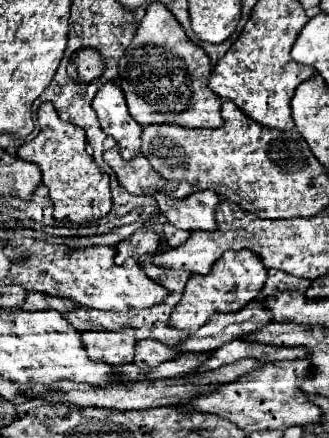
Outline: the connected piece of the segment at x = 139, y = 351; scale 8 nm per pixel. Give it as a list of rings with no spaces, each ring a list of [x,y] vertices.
[[[139,340],[135,348],[133,364],[139,368],[149,368],[173,358],[177,358],[177,348],[169,348],[159,340]]]

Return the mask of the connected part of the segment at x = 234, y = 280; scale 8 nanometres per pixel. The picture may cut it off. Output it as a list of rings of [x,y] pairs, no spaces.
[[[229,250],[213,264],[209,274],[205,274],[205,276],[193,274],[187,280],[183,298],[171,312],[169,326],[175,326],[175,328],[187,330],[187,332],[195,332],[197,328],[207,324],[207,320],[211,320],[219,312],[225,312],[225,314],[237,312],[251,300],[259,298],[259,292],[261,292],[265,280],[267,280],[267,268],[263,266],[263,260],[255,252]]]

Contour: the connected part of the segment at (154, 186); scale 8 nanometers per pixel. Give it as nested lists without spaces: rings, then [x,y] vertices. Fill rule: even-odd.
[[[115,146],[113,150],[105,152],[105,162],[117,174],[119,184],[131,194],[155,196],[157,192],[165,192],[167,196],[173,196],[171,192],[179,188],[179,184],[165,180],[159,172],[153,172],[149,160],[143,154],[135,156],[133,160],[123,160]]]

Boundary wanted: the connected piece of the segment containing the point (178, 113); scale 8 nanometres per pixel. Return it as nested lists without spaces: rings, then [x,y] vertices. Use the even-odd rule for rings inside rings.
[[[153,2],[147,8],[145,18],[141,20],[137,34],[133,42],[129,44],[123,60],[119,62],[119,78],[117,84],[123,88],[129,114],[133,120],[137,120],[141,126],[149,124],[175,124],[175,126],[185,126],[185,128],[219,128],[223,126],[221,118],[221,98],[209,90],[207,80],[211,76],[211,60],[205,54],[203,48],[193,44],[175,16],[161,4]]]

